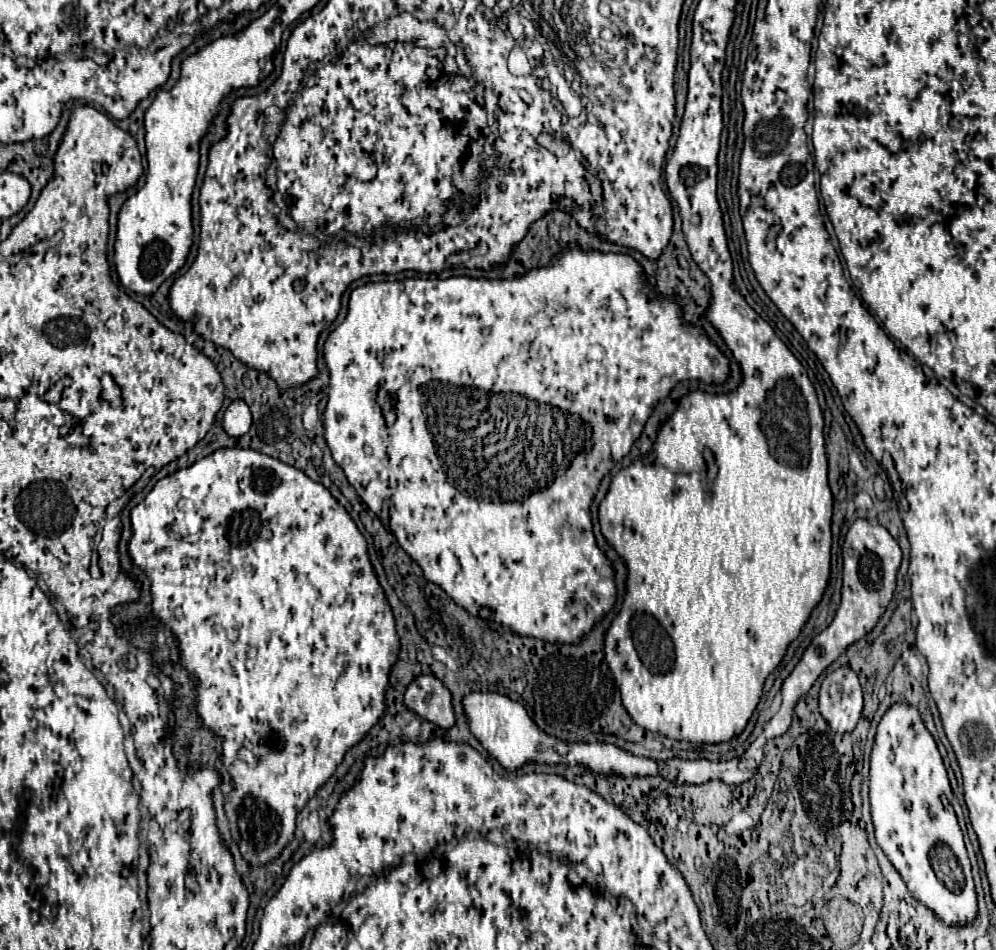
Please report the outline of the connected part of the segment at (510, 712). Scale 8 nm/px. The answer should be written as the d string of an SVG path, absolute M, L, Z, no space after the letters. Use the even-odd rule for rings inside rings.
M470 692L464 698L464 710L470 718L470 730L480 740L480 744L488 750L492 758L500 762L506 772L514 772L522 768L526 762L536 764L562 764L564 756L554 750L556 740L538 732L536 724L528 716L522 704L510 700L502 694L484 694L484 692Z

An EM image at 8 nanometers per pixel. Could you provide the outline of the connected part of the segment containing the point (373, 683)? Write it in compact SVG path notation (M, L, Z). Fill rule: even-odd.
M220 448L210 456L194 462L186 470L176 470L166 478L158 480L146 498L136 504L130 512L132 538L128 540L128 556L136 568L140 568L150 580L150 620L154 618L160 626L168 628L178 640L180 666L190 674L196 684L194 710L204 722L204 728L222 738L220 760L230 774L232 790L226 798L224 812L232 840L238 844L242 858L250 866L264 866L278 858L284 848L294 840L296 816L308 804L308 800L324 786L338 770L344 754L362 742L370 728L386 712L386 690L390 670L398 660L400 640L396 634L396 622L386 594L378 582L378 576L370 564L368 544L356 522L344 506L324 488L320 482L308 478L302 470L288 466L272 456L244 448ZM248 748L254 754L252 764L238 760L238 750Z

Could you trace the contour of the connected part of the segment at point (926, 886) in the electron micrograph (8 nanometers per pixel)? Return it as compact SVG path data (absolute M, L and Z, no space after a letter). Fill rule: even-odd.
M894 704L878 724L874 748L872 748L872 760L870 760L870 806L872 806L872 822L876 830L876 842L892 862L892 866L902 876L904 884L908 886L910 894L928 910L932 910L944 924L948 926L968 926L978 916L978 902L975 892L972 874L970 874L970 860L964 848L962 830L958 826L954 808L952 808L952 790L948 782L948 774L942 762L942 756L938 752L938 746L932 738L932 734L926 730L924 722L920 720L920 714L916 708L906 704ZM936 846L948 846L954 856L958 858L964 874L966 884L960 894L950 892L944 882L940 882L934 874L934 868L930 864L930 854Z

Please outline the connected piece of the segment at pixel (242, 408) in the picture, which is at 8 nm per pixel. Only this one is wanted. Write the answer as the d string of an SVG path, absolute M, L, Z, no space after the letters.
M234 400L224 412L222 428L226 430L226 434L238 438L250 430L250 424L252 424L252 414L248 404L244 400Z

